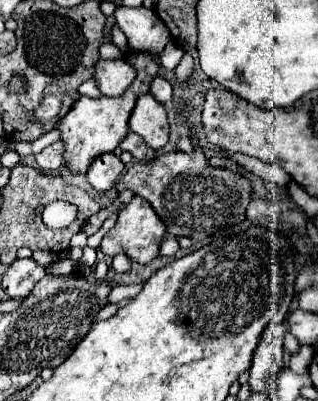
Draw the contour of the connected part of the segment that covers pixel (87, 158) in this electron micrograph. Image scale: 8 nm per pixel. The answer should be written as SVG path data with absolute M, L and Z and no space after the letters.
M133 52L127 56L127 62L133 64L137 68L137 78L133 80L133 84L127 88L125 94L117 96L117 98L109 98L109 96L99 96L99 98L89 98L89 96L81 96L73 108L67 112L67 116L61 120L59 124L59 132L61 132L61 140L65 142L65 166L73 172L73 174L85 174L91 166L91 162L105 154L105 152L113 152L121 140L127 136L129 126L127 120L131 116L131 110L135 106L135 100L141 94L149 92L149 82L157 76L157 62L149 56L149 54L141 54L141 52Z

